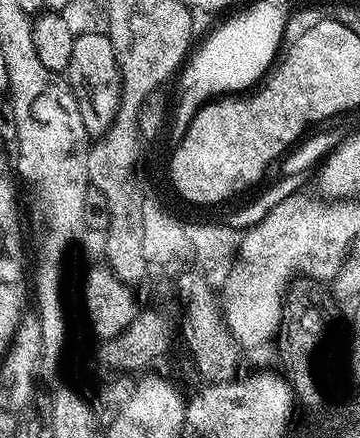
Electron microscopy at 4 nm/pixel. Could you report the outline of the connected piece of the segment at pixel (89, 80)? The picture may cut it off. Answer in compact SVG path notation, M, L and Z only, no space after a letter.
M95 31L76 34L73 41L73 57L69 57L65 78L73 89L73 97L77 97L77 109L81 109L81 121L85 121L88 136L102 137L117 117L123 93L119 62L111 39L106 33Z

